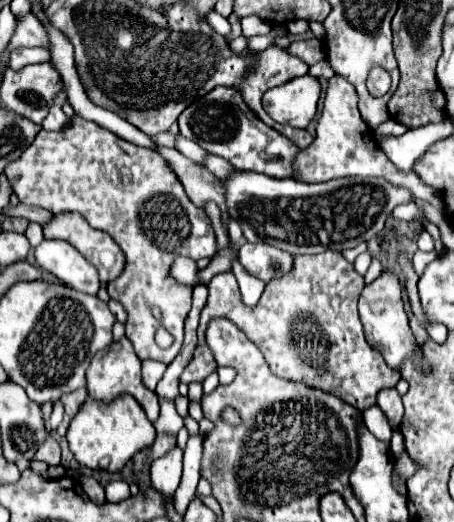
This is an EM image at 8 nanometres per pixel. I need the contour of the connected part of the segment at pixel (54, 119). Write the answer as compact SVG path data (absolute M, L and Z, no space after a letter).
M60 91L58 93L58 97L56 97L56 103L54 103L54 107L50 109L50 113L48 113L48 117L44 119L44 123L42 123L42 129L46 129L46 131L58 131L62 125L66 125L68 123L68 117L62 113L62 103L66 101L66 93L64 91Z

